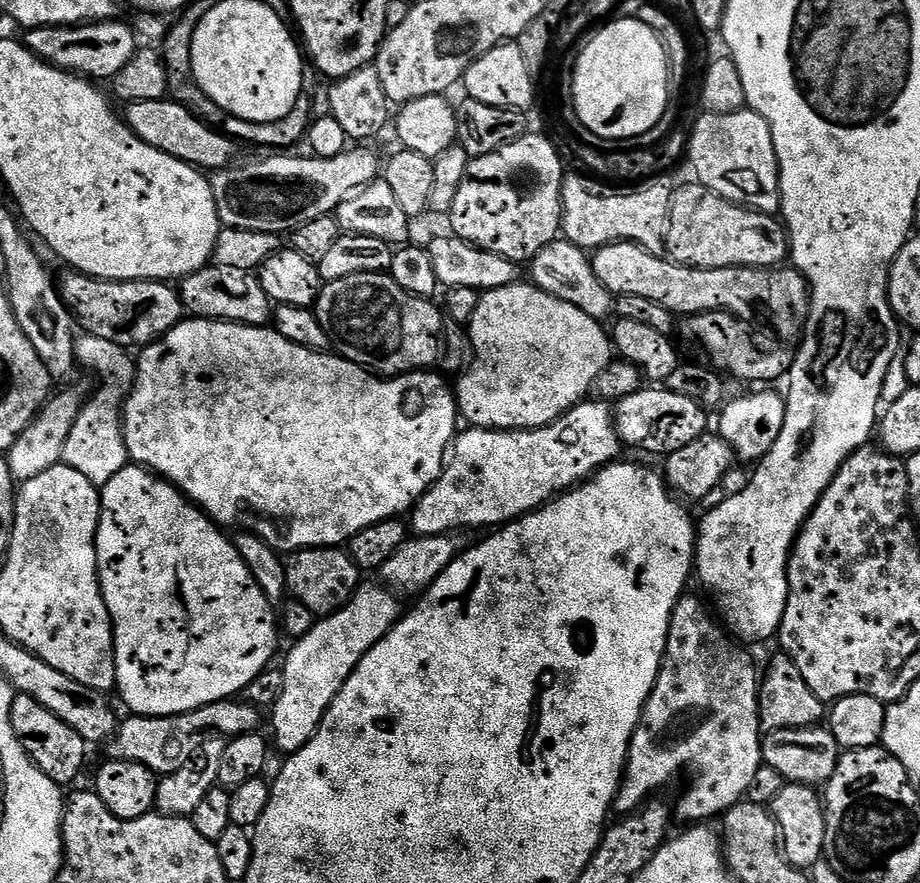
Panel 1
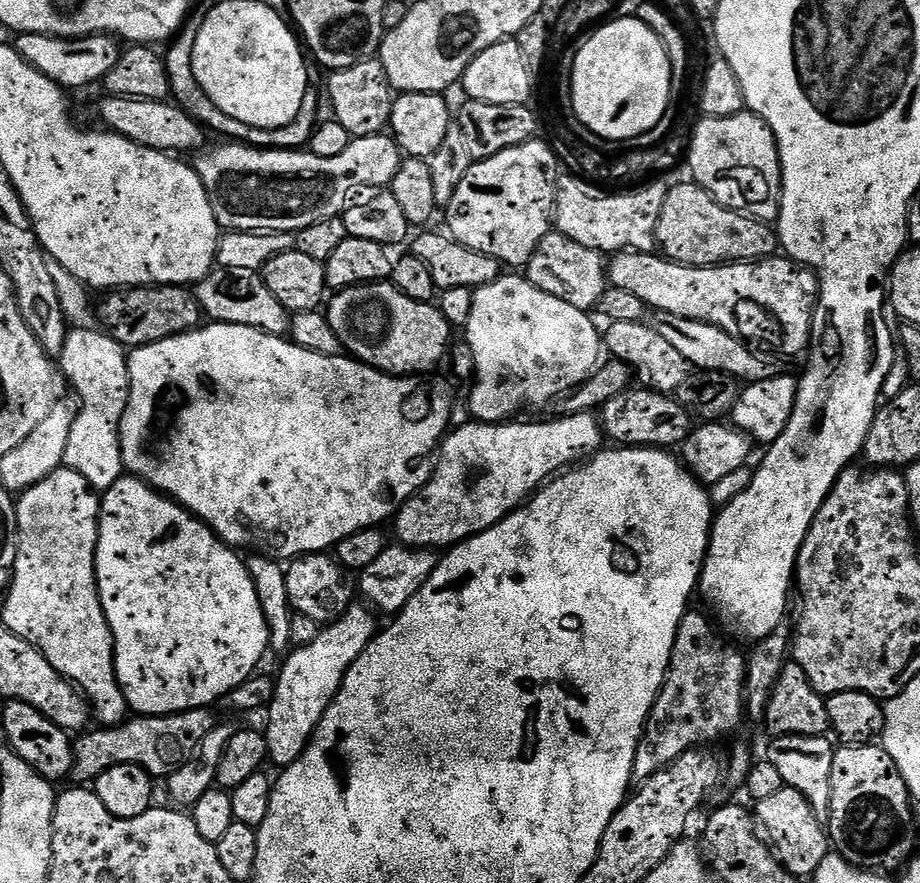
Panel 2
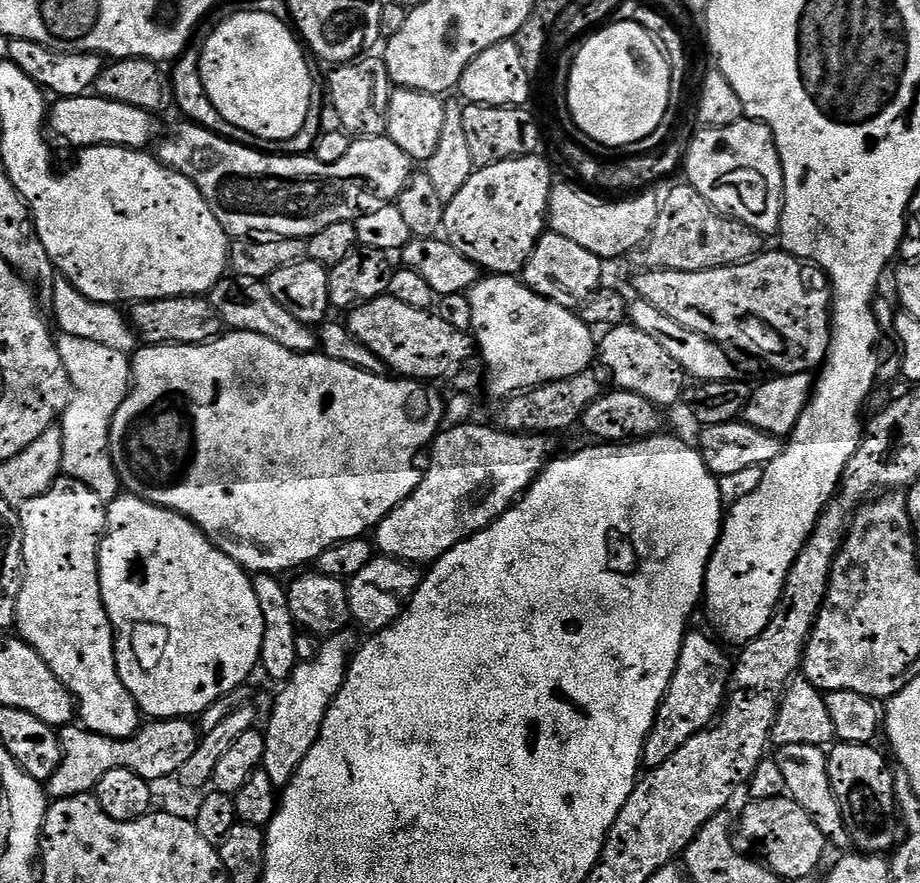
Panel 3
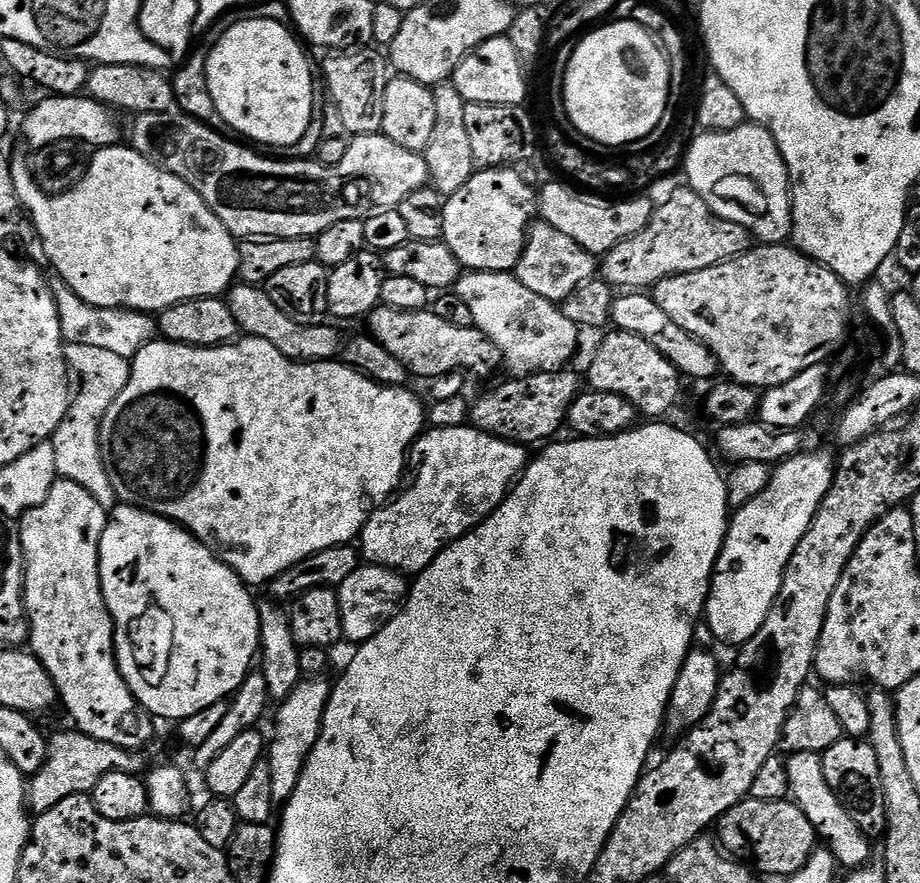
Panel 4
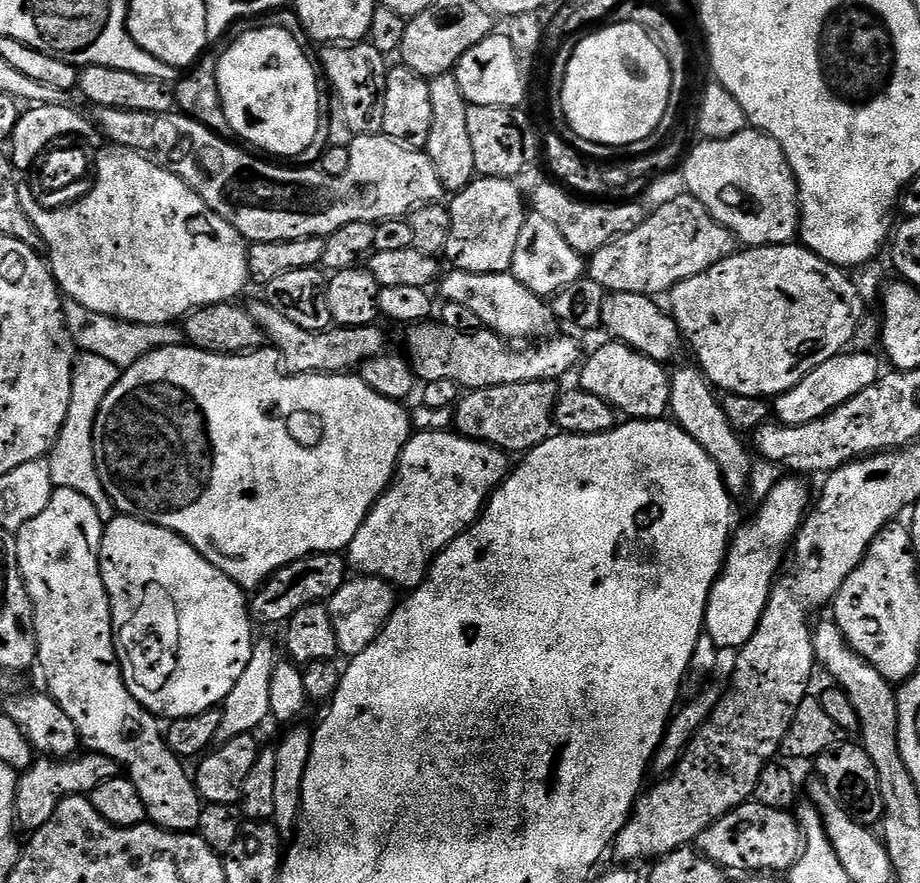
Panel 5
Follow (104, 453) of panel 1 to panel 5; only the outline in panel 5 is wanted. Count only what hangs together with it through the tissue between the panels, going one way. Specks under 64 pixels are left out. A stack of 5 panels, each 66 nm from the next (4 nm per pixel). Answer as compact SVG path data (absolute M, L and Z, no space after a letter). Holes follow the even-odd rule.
M80 352L73 359L70 410L66 410L66 422L58 434L56 445L47 457L53 489L78 490L78 494L94 502L94 510L98 510L101 520L105 522L113 520L118 513L112 505L110 494L106 494L106 486L102 486L102 478L98 478L98 466L94 462L94 426L102 402L106 402L106 394L114 390L120 374L121 369L116 368L114 362L98 358L98 354Z

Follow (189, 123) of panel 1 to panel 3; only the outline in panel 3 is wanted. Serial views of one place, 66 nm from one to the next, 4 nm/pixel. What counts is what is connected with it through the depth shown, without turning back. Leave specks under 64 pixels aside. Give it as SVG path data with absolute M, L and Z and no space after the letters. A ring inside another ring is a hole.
M95 94L82 96L66 96L57 99L50 108L50 128L57 132L68 144L73 144L76 150L97 148L103 144L112 144L115 148L147 149L153 143L157 117L146 110L138 110L138 106L126 106L126 102L114 102L110 98L102 98Z

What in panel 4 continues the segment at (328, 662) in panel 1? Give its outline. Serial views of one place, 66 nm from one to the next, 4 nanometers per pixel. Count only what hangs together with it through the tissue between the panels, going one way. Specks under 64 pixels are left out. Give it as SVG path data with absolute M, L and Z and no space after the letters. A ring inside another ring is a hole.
M304 678L296 689L282 701L279 701L276 712L276 729L270 732L270 743L266 748L266 759L270 766L270 783L274 793L274 802L278 806L288 803L288 800L294 794L294 786L298 786L298 778L302 778L302 770L306 766L308 756L314 750L314 746L320 737L322 722L324 721L324 712L328 709L328 699L332 697L333 685L327 684L324 678Z

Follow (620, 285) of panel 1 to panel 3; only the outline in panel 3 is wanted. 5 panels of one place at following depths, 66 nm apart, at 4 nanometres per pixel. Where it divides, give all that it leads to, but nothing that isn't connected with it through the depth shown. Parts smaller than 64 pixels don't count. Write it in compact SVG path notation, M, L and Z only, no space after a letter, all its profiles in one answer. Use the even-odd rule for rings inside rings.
M765 250L745 264L731 264L701 272L665 268L644 270L636 280L635 295L662 310L666 318L674 318L674 322L686 326L686 330L694 330L737 353L745 352L756 360L765 360L770 367L776 368L772 370L777 373L812 372L828 359L834 295L832 286L828 282L828 273L815 264L802 261L783 250L775 251Z

